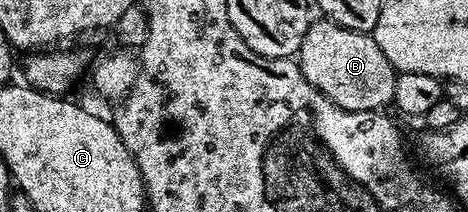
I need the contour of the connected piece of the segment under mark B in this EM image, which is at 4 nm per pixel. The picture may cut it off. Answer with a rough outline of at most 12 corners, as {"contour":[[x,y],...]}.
{"contour":[[315,19],[298,69],[344,110],[394,103],[373,35]]}

